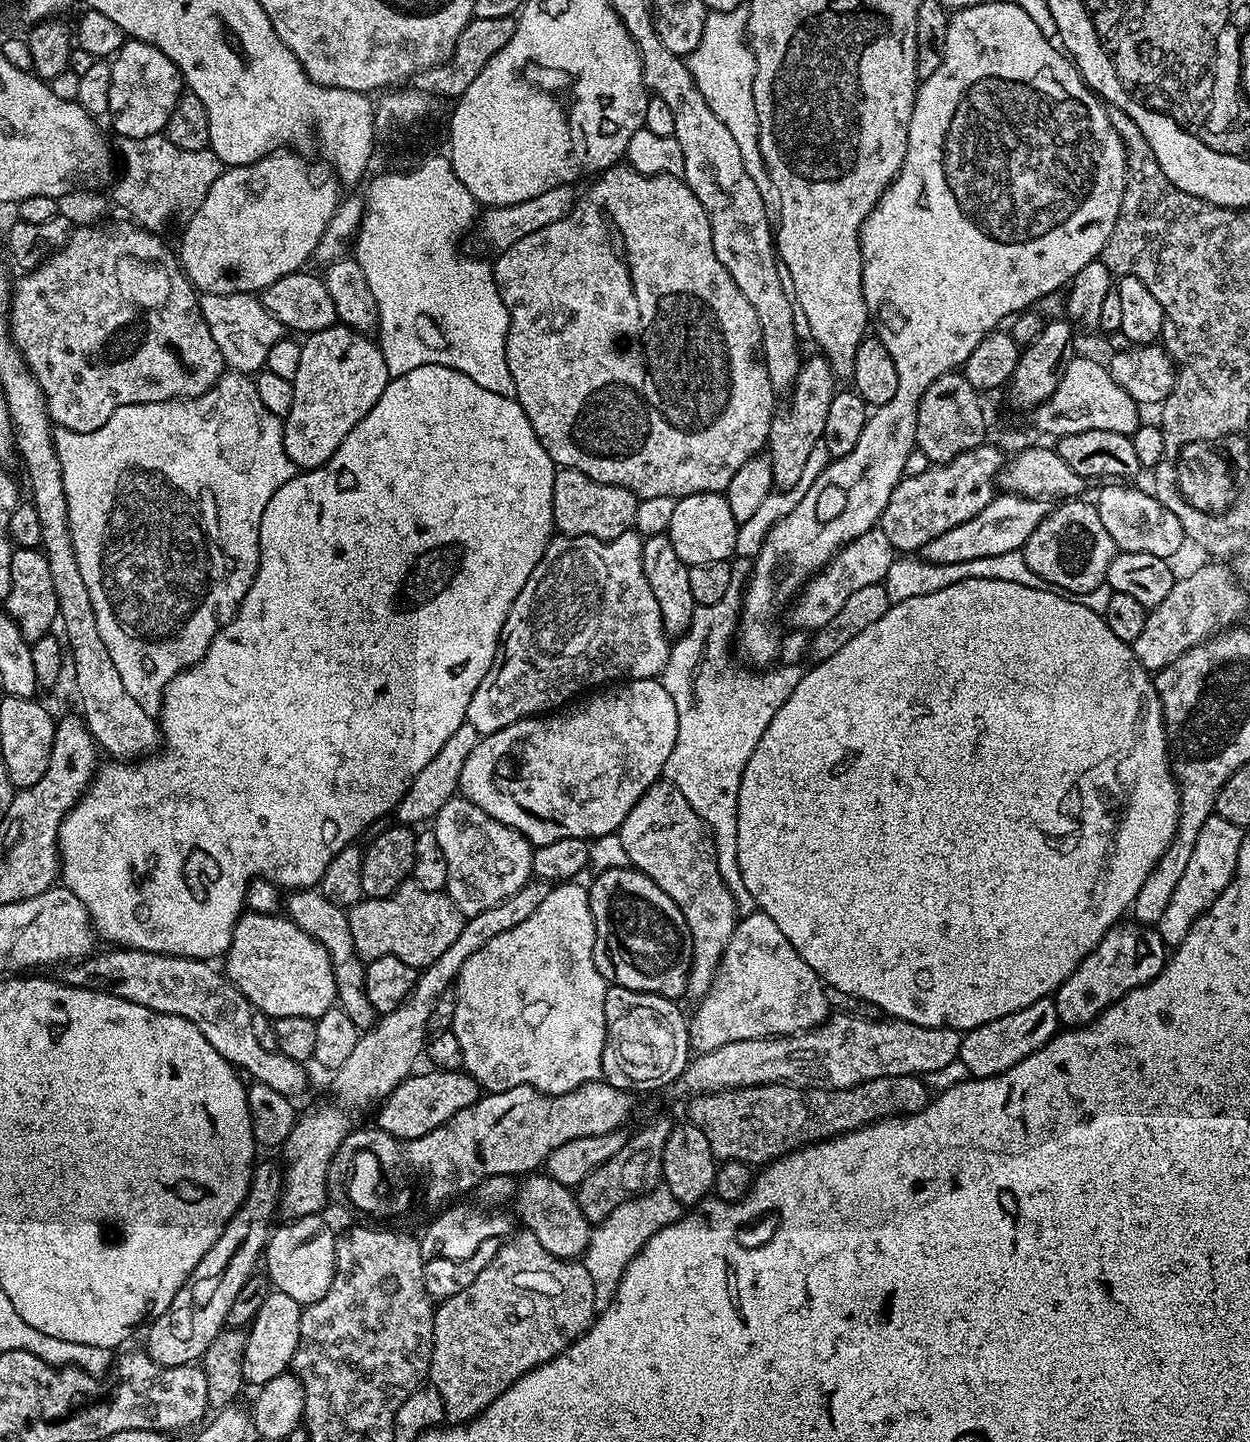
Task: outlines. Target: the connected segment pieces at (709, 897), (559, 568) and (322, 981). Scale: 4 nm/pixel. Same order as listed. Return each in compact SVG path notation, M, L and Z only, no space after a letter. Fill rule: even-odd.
M661 778L638 798L634 809L623 820L618 835L629 865L645 872L663 892L671 895L678 910L682 910L692 939L687 995L705 996L738 919L736 899L718 870L716 843L712 841L708 825L695 813L690 802L682 798L682 790Z
M633 530L613 540L553 535L538 566L534 566L534 574L526 578L526 586L510 606L494 662L470 698L467 721L481 736L489 736L519 720L559 709L564 706L559 704L583 688L596 690L613 682L651 680L663 672L669 647L660 603L644 573L644 540L639 532Z
M245 911L234 926L222 968L237 990L250 1001L253 1009L257 1013L265 1012L260 1014L268 1018L301 1016L315 1022L337 1003L334 970L326 950L284 914L267 916L264 912Z

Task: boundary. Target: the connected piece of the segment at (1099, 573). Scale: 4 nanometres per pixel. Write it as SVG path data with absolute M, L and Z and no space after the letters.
M1068 498L1057 504L1060 505L1057 508L1055 505L1048 516L1038 522L1038 530L1024 543L1024 568L1034 570L1036 578L1061 593L1092 592L1107 581L1110 562L1118 551L1116 543L1106 534L1095 503L1088 501L1087 504L1084 498Z

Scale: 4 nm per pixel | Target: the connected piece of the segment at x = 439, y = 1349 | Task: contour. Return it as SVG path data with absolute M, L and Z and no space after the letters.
M520 1230L511 1238L505 1239L500 1245L500 1249L494 1255L493 1261L478 1276L470 1286L466 1286L461 1293L454 1294L445 1299L434 1311L434 1338L432 1339L432 1357L428 1367L428 1380L431 1387L438 1390L444 1399L445 1417L453 1424L463 1424L479 1416L481 1410L490 1406L498 1394L506 1391L518 1378L522 1378L530 1370L534 1370L538 1365L545 1364L547 1360L553 1360L559 1352L568 1347L570 1341L581 1330L588 1327L589 1323L596 1319L598 1315L598 1305L594 1294L594 1282L590 1274L586 1271L583 1263L569 1262L567 1259L560 1259L550 1254L535 1238L534 1234L527 1230Z

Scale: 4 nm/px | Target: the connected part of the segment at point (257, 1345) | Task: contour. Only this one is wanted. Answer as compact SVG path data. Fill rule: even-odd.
M275 1290L269 1291L268 1297L246 1328L247 1340L245 1357L242 1358L242 1374L249 1385L252 1383L253 1386L261 1386L291 1369L292 1359L298 1350L301 1311L302 1305L294 1302L294 1298Z

